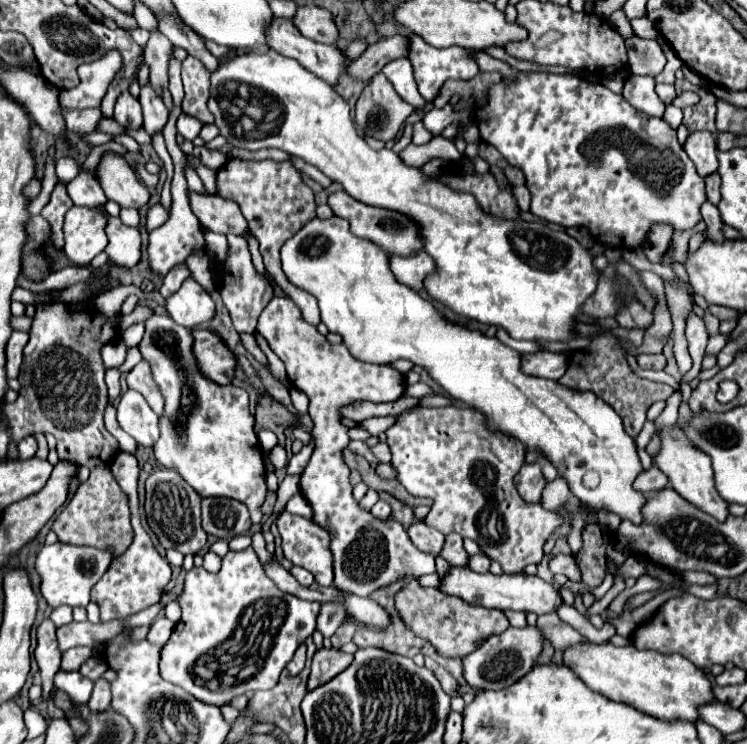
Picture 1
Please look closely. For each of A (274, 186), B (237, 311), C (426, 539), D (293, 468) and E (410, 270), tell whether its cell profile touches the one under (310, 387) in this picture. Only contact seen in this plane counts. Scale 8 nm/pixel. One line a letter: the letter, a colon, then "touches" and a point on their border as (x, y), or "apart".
A: touches (300, 311)
B: touches (261, 312)
C: touches (415, 545)
D: touches (309, 459)
E: apart

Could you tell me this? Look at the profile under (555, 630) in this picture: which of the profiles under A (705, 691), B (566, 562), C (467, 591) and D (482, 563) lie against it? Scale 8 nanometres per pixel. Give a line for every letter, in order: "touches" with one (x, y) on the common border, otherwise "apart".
A: touches (567, 647)
B: apart
C: touches (547, 613)
D: apart

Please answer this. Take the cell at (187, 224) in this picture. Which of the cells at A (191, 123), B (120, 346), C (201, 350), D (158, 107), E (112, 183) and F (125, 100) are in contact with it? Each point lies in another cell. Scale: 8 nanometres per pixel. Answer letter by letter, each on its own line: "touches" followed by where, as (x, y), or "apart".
A: touches (176, 121)
B: apart
C: apart
D: touches (166, 121)
E: apart
F: apart

